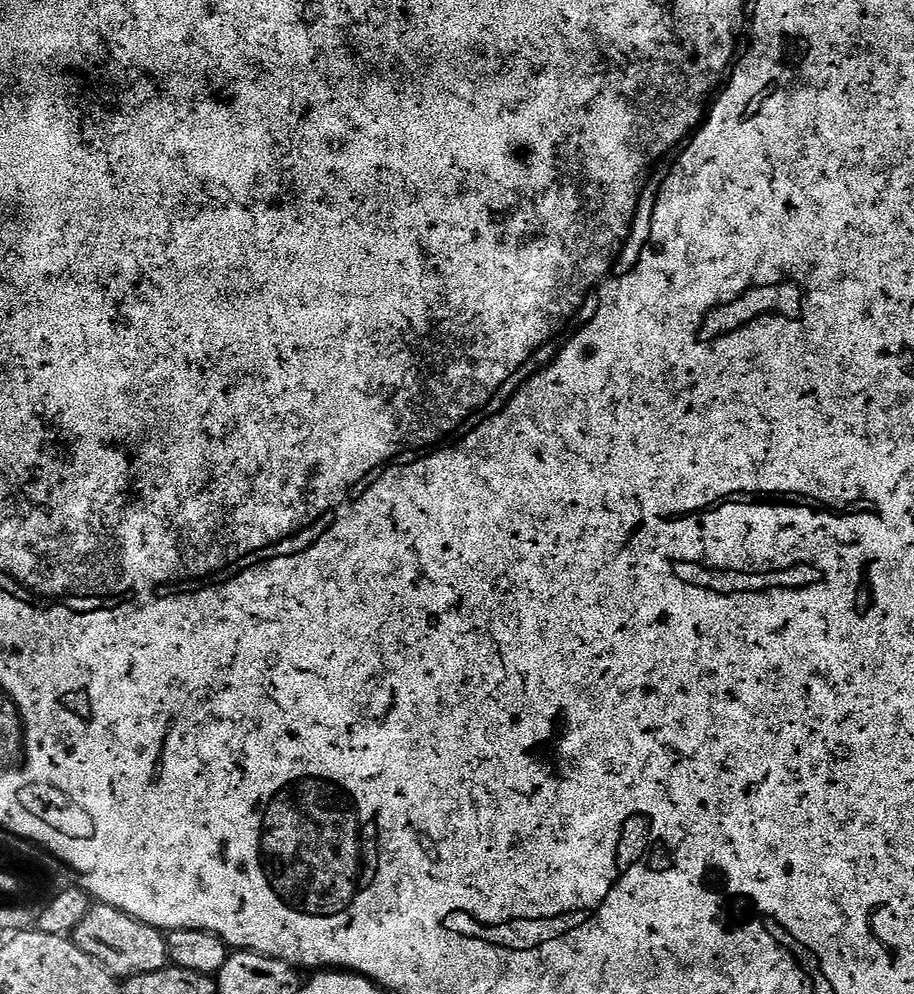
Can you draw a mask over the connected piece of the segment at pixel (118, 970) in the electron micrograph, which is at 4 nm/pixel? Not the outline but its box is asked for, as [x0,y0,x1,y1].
[70,902,168,978]

